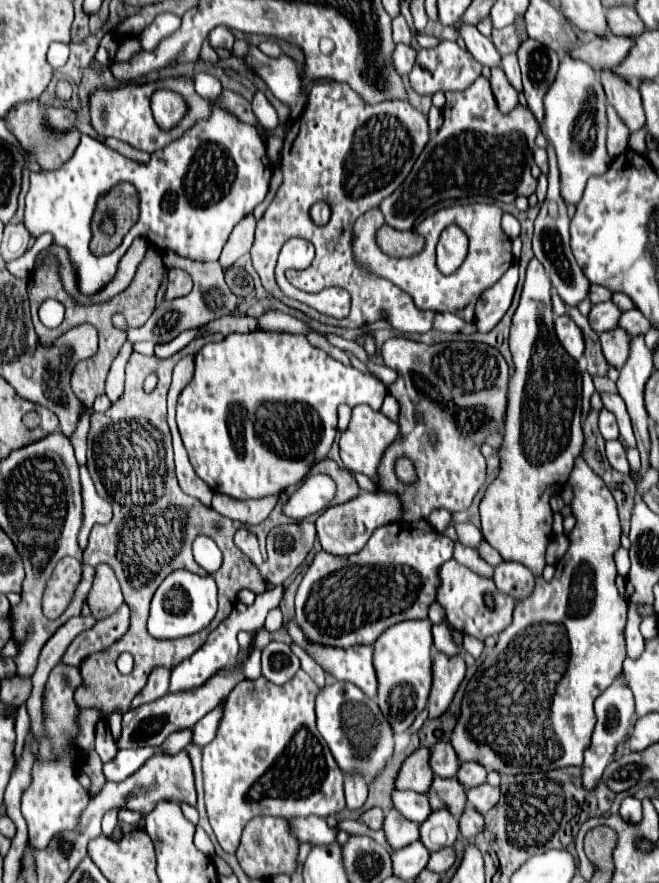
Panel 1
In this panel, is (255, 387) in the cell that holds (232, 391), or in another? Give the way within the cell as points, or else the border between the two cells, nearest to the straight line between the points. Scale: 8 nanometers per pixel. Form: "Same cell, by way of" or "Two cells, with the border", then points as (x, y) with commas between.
Same cell, by way of (243, 393)

